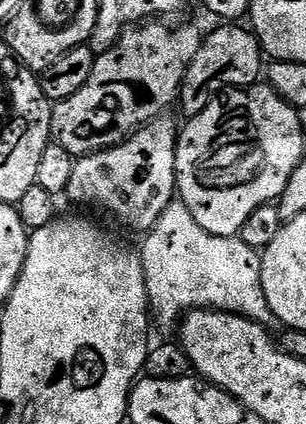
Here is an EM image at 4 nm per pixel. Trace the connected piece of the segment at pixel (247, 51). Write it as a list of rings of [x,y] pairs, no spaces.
[[[219,25],[216,31],[207,31],[197,57],[189,65],[179,89],[178,106],[183,106],[184,116],[201,113],[216,95],[232,89],[253,87],[260,82],[265,71],[265,52],[258,39],[246,26]]]

